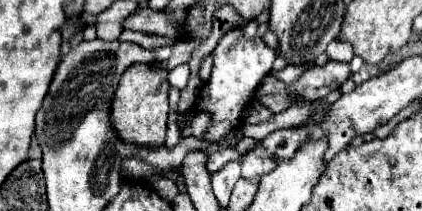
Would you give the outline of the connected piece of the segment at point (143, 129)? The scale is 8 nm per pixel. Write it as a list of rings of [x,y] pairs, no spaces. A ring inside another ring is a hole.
[[[132,64],[120,78],[120,86],[114,94],[114,128],[122,134],[122,140],[148,144],[148,146],[162,146],[166,138],[166,118],[168,118],[168,70],[158,68],[156,64]]]

